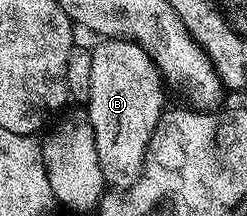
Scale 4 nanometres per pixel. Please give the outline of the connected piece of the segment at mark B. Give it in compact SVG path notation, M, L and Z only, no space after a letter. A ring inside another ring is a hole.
M106 38L102 44L93 45L92 58L92 90L88 115L92 122L92 134L96 138L96 154L100 157L100 170L104 170L107 185L114 190L129 190L142 177L142 169L146 166L146 154L150 151L150 139L162 117L162 73L154 64L154 59L132 39Z

